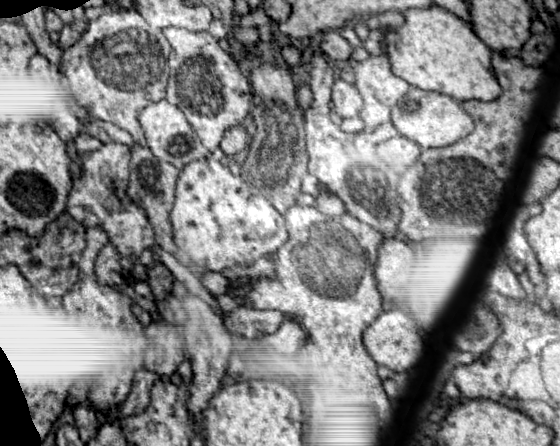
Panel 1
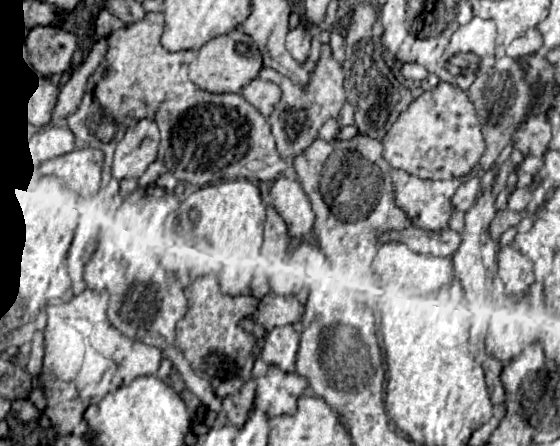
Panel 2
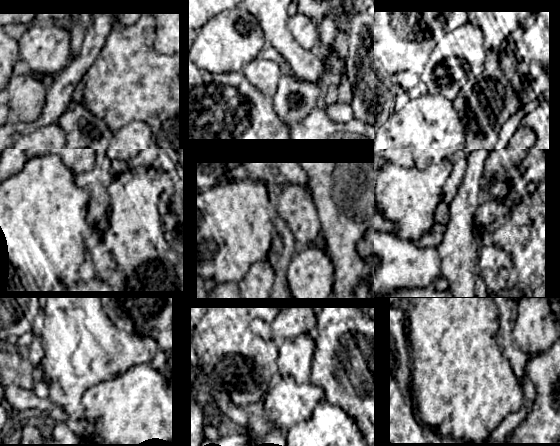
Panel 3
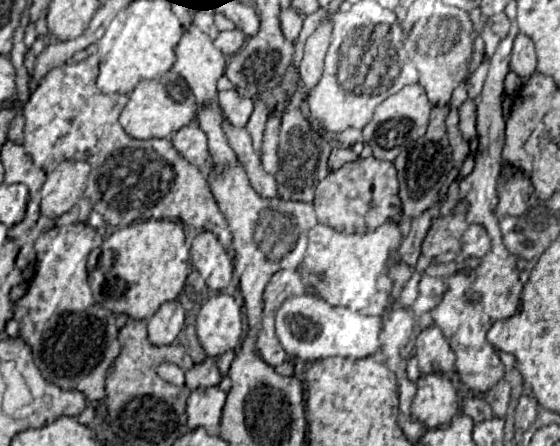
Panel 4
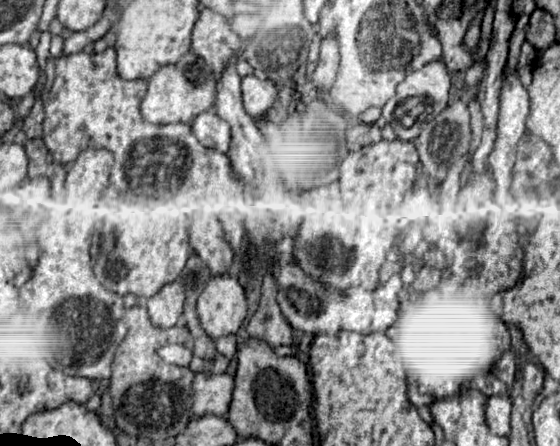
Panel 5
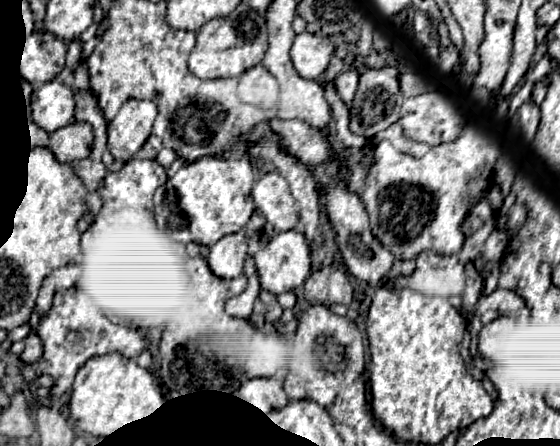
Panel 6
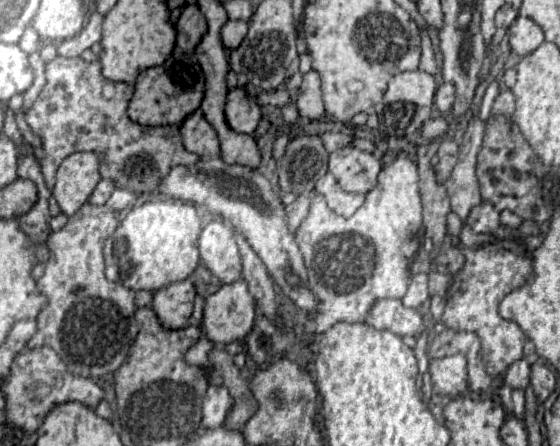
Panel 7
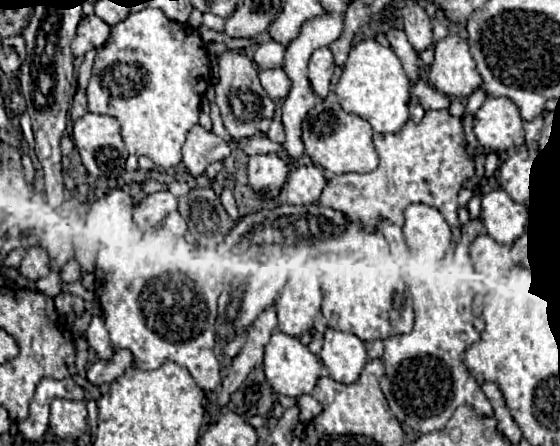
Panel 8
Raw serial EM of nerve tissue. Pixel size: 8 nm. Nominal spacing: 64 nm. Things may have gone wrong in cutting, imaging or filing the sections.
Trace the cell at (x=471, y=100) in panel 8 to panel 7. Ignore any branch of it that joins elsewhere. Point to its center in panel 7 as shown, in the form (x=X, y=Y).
(x=28, y=41)

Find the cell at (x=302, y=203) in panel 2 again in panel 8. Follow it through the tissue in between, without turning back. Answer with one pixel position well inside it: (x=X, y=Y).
(x=297, y=307)

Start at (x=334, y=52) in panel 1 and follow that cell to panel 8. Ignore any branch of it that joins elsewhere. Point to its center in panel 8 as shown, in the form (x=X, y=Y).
(x=277, y=84)

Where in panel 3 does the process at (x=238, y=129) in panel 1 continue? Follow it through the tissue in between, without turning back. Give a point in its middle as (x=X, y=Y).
(x=407, y=80)

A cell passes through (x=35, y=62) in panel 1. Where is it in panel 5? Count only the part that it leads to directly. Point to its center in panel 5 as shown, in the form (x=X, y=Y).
(x=539, y=32)

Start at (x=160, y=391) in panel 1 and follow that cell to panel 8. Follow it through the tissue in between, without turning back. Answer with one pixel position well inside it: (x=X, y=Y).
(x=68, y=418)

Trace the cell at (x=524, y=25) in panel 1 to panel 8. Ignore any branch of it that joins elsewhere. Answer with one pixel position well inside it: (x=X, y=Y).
(x=453, y=73)

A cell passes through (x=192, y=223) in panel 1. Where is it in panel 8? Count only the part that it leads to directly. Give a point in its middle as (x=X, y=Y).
(x=149, y=214)

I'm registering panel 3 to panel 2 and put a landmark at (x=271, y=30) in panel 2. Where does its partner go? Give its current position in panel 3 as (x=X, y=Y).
(x=273, y=8)

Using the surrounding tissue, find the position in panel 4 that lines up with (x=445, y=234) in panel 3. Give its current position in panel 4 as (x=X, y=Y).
(x=382, y=303)

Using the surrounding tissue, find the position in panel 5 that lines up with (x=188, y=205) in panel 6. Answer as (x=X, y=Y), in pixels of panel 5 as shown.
(x=125, y=250)

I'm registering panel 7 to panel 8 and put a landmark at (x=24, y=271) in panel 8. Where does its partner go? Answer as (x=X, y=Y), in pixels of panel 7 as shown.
(x=495, y=229)

